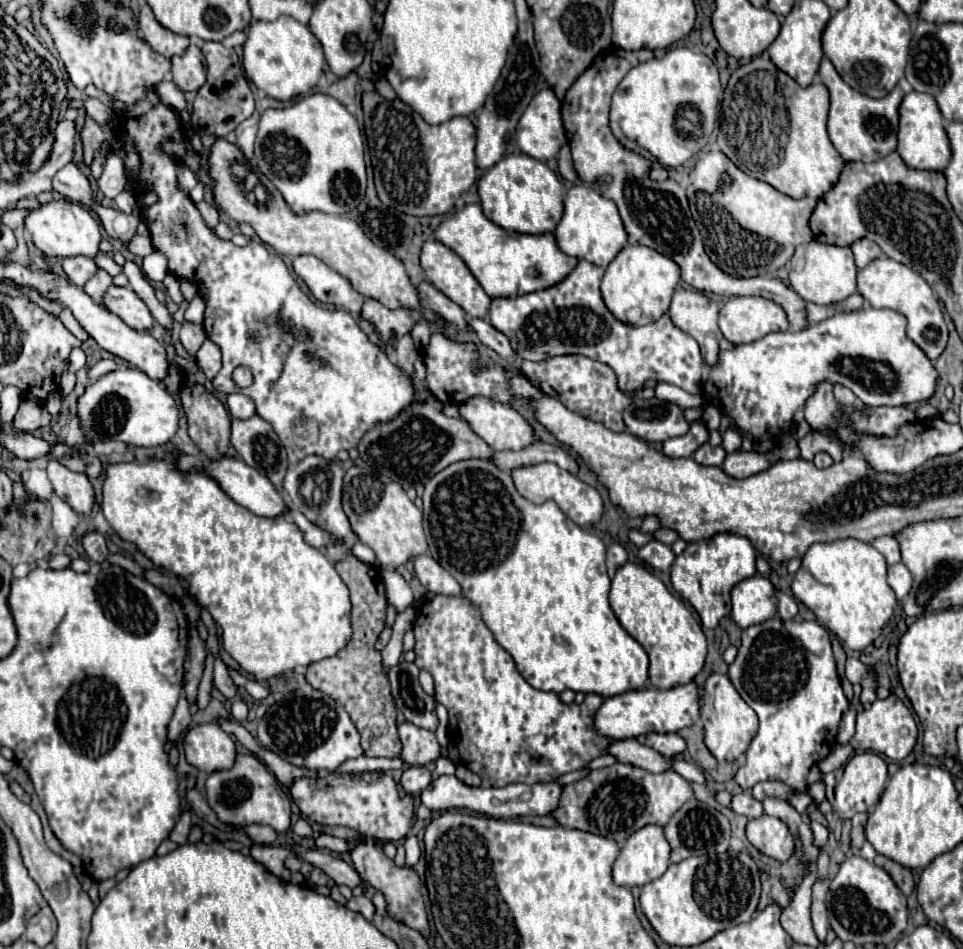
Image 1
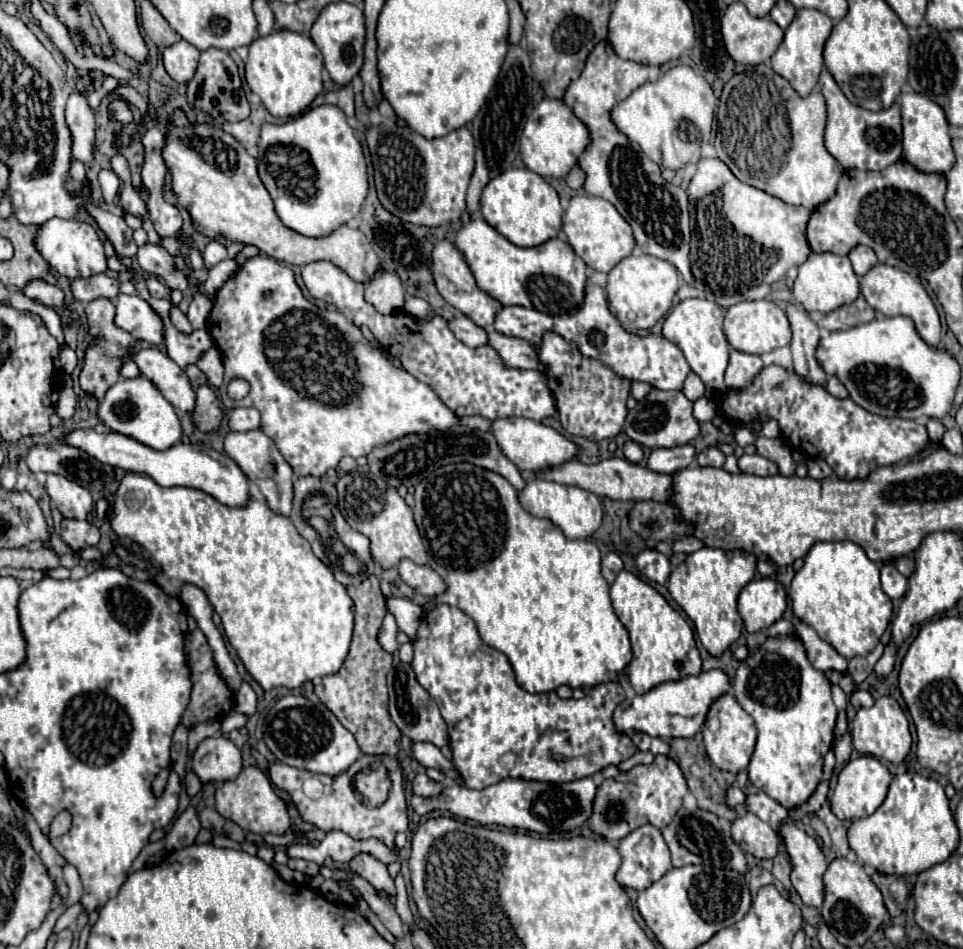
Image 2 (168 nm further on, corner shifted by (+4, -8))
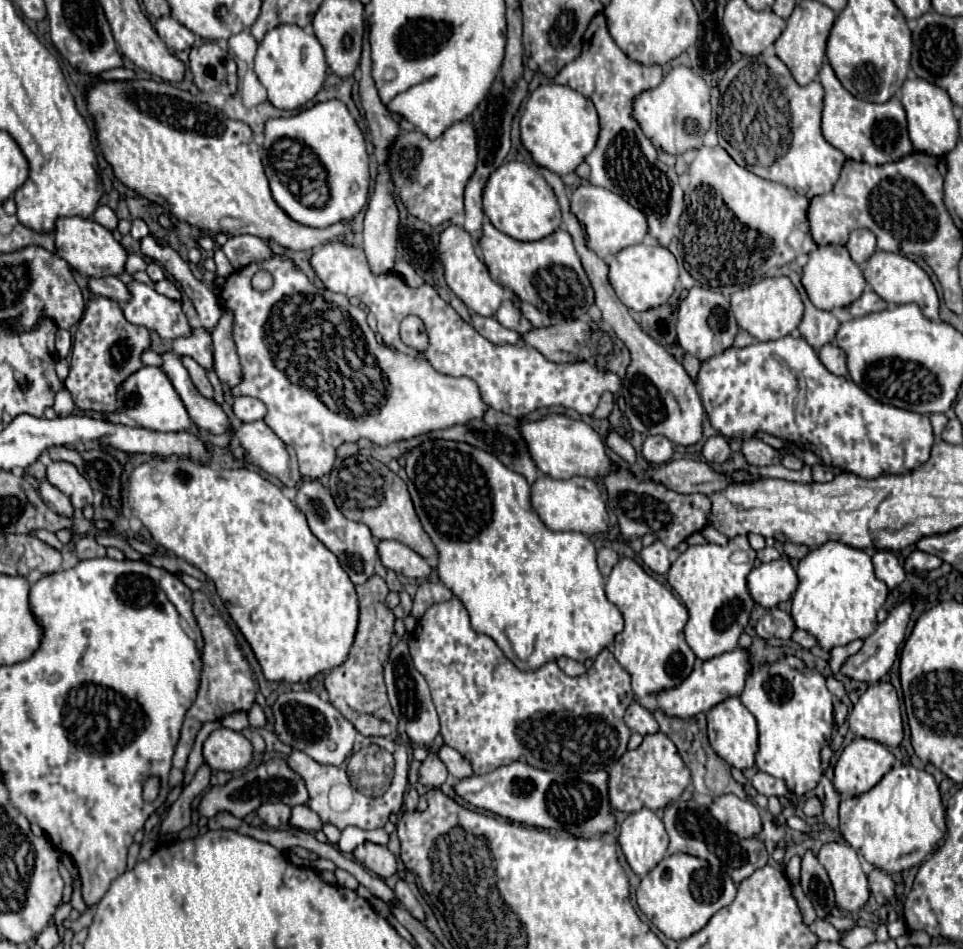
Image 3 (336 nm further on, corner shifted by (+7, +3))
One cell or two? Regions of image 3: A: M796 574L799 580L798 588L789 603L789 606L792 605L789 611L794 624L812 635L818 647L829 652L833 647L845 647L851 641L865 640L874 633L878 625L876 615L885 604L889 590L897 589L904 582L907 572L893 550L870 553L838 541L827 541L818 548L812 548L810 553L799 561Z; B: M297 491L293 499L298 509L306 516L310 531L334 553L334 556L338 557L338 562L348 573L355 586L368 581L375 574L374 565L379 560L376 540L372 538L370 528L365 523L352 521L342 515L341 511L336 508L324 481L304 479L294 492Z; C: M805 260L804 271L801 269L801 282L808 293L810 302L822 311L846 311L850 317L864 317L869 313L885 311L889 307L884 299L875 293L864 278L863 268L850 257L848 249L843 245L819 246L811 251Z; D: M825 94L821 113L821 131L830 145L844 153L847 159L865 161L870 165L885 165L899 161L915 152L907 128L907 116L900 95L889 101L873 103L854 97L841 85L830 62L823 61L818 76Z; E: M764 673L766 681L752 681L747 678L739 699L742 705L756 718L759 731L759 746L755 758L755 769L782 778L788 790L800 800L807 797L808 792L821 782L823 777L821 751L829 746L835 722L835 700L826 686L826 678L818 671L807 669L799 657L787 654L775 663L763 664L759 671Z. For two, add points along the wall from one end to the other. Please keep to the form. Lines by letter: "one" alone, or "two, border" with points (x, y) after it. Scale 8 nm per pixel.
A: two, border (871, 553), (870, 558), (874, 573), (889, 589)
B: one
C: two, border (867, 284), (861, 294), (844, 309)
D: one
E: one

